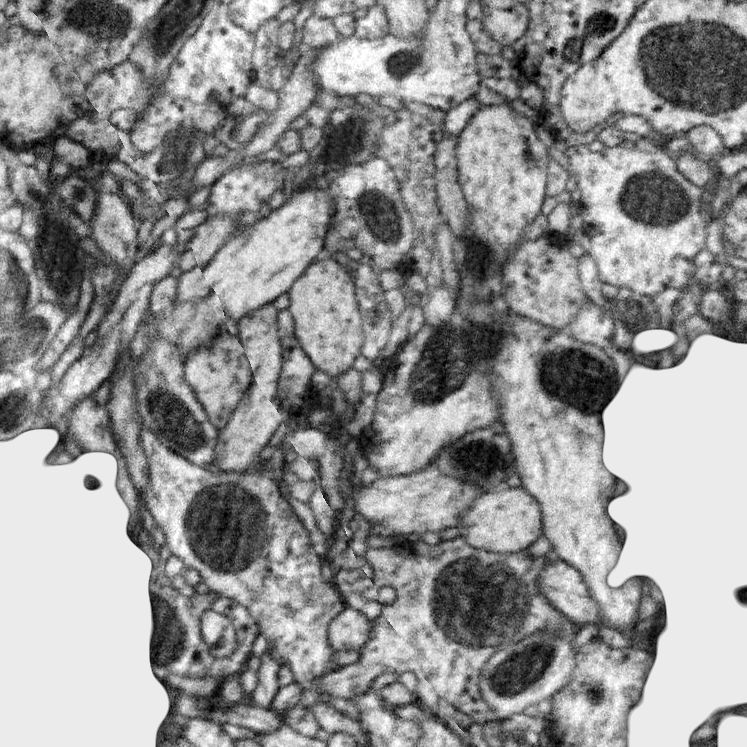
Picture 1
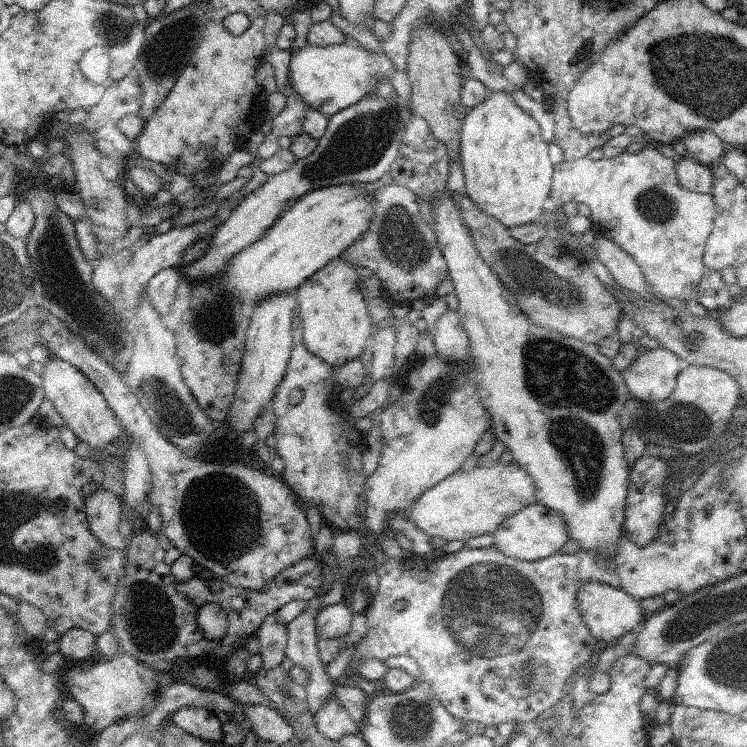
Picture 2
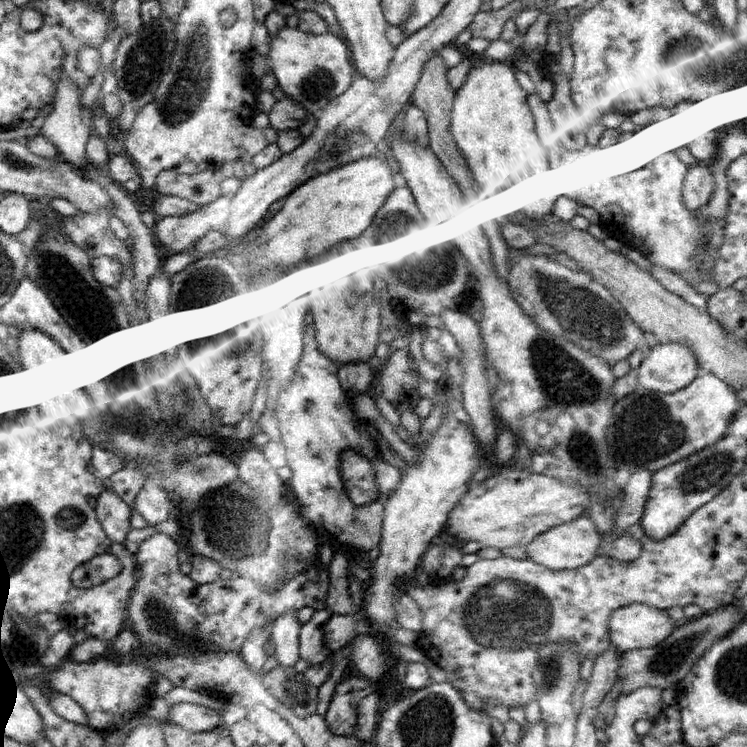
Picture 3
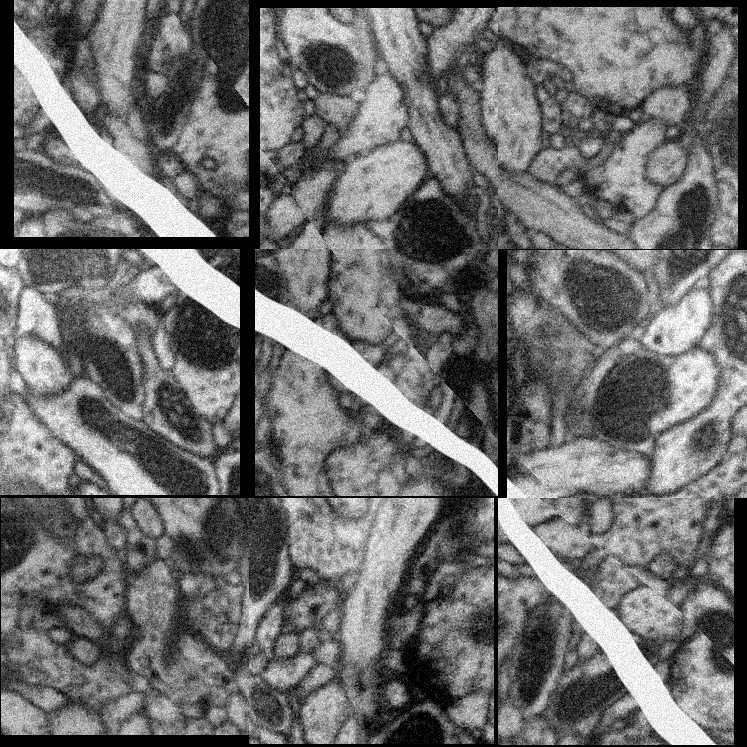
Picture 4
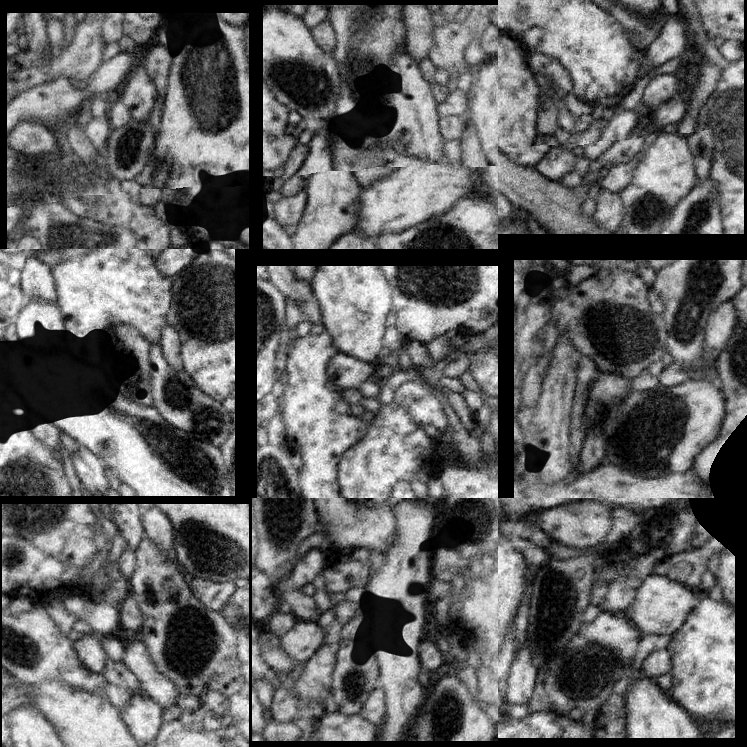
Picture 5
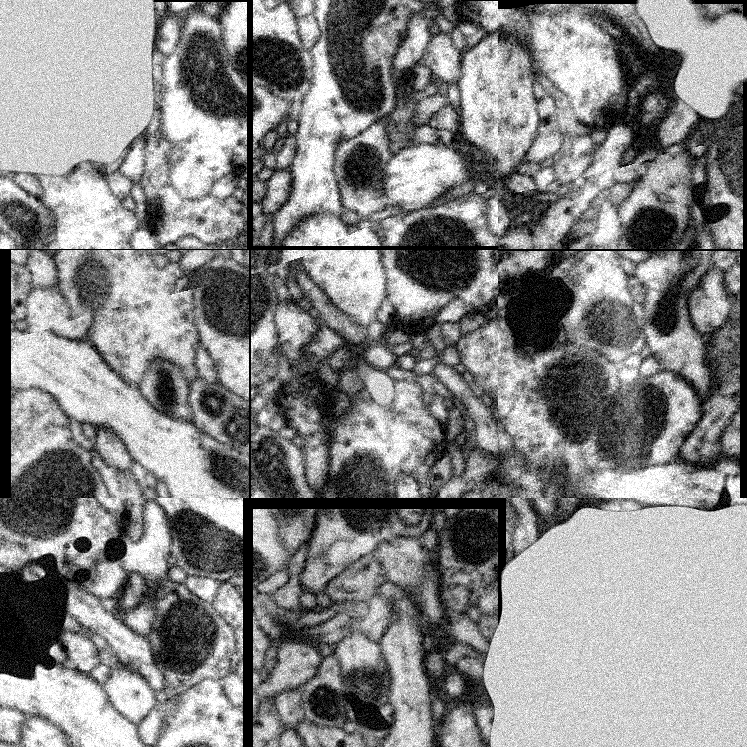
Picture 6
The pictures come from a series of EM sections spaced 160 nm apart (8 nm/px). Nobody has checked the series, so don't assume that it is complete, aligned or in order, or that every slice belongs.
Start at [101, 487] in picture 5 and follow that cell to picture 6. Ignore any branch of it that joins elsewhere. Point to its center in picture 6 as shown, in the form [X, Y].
[109, 447]

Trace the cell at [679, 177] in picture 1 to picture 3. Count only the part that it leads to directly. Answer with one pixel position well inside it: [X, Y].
[644, 209]

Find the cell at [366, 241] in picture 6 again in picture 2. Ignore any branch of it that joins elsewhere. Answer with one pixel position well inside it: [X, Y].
[335, 324]

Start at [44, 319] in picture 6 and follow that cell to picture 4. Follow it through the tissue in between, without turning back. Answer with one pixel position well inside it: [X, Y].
[44, 369]

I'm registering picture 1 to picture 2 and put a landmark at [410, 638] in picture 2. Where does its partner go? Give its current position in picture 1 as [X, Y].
[404, 628]

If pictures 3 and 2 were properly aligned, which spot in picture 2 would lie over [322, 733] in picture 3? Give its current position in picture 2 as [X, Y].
[312, 728]

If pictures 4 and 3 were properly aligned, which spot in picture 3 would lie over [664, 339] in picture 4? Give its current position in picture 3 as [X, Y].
[665, 372]

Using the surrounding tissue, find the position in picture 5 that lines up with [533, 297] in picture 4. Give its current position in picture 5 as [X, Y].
[544, 331]

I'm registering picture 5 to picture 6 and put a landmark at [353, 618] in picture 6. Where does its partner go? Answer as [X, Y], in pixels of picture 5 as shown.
[350, 602]

